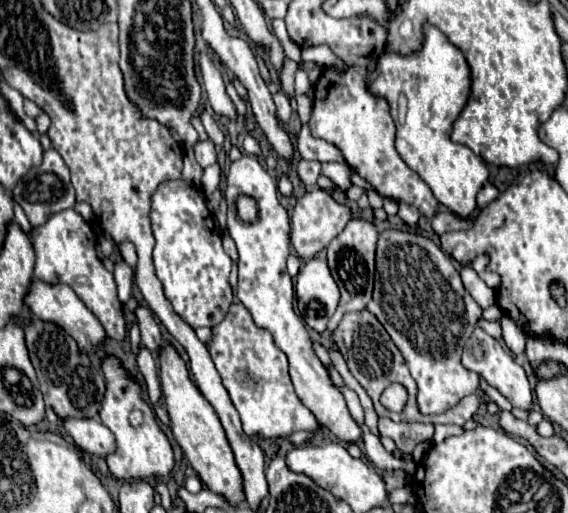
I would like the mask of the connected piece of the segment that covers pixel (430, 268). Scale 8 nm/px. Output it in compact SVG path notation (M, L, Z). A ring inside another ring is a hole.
M384 230L380 234L374 296L368 302L368 310L382 322L402 352L418 384L418 408L422 414L446 412L466 394L478 392L480 376L466 370L460 364L460 356L482 308L464 290L460 274L432 240L402 230Z

